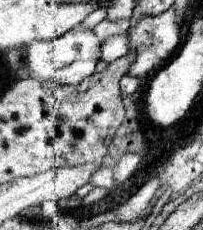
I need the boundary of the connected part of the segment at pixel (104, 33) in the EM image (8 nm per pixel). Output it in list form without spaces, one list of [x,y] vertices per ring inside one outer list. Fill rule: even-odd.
[[[121,19],[121,21],[101,21],[97,27],[95,27],[95,35],[103,41],[105,37],[111,37],[111,35],[119,35],[119,33],[125,33],[129,29],[129,21],[127,19]]]

